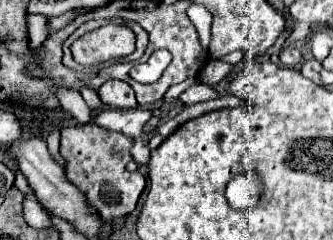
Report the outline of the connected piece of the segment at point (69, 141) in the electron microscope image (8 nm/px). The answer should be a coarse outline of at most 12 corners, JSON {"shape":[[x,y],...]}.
{"shape":[[97,124],[65,126],[67,178],[111,224],[145,188],[127,172],[131,140]]}

